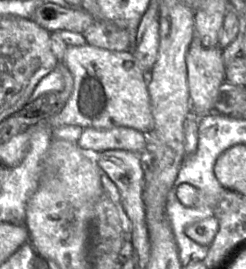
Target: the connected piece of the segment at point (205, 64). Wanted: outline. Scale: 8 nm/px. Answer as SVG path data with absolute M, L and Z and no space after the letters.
M194 37L186 54L186 66L191 113L200 119L215 112L214 99L225 81L223 50L219 46L205 47Z

